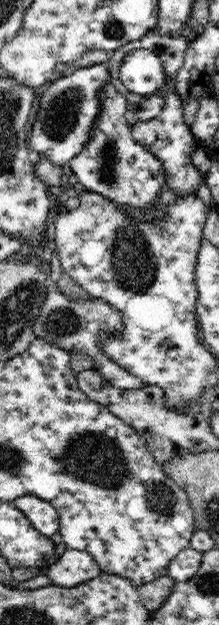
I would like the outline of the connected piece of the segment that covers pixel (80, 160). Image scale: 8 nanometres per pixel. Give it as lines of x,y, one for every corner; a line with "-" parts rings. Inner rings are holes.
111,82
104,85
103,92
103,111
96,119
93,134
85,144
84,151
69,160
66,167
83,185
84,191
87,189
101,194
129,210
147,211
151,203
166,189
161,160
131,136
131,127
124,117
127,111
125,96

